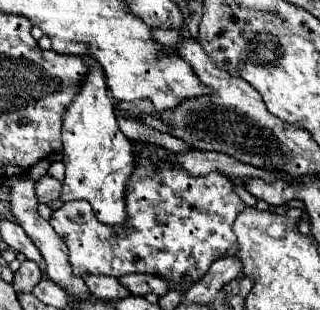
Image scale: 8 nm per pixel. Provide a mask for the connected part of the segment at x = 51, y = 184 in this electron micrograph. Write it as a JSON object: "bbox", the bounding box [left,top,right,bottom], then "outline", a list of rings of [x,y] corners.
{"bbox":[35,179,61,203],"outline":[[[41,179],[41,181],[35,185],[35,191],[37,191],[39,203],[49,203],[49,201],[59,199],[61,183],[59,183],[57,179]]]}

